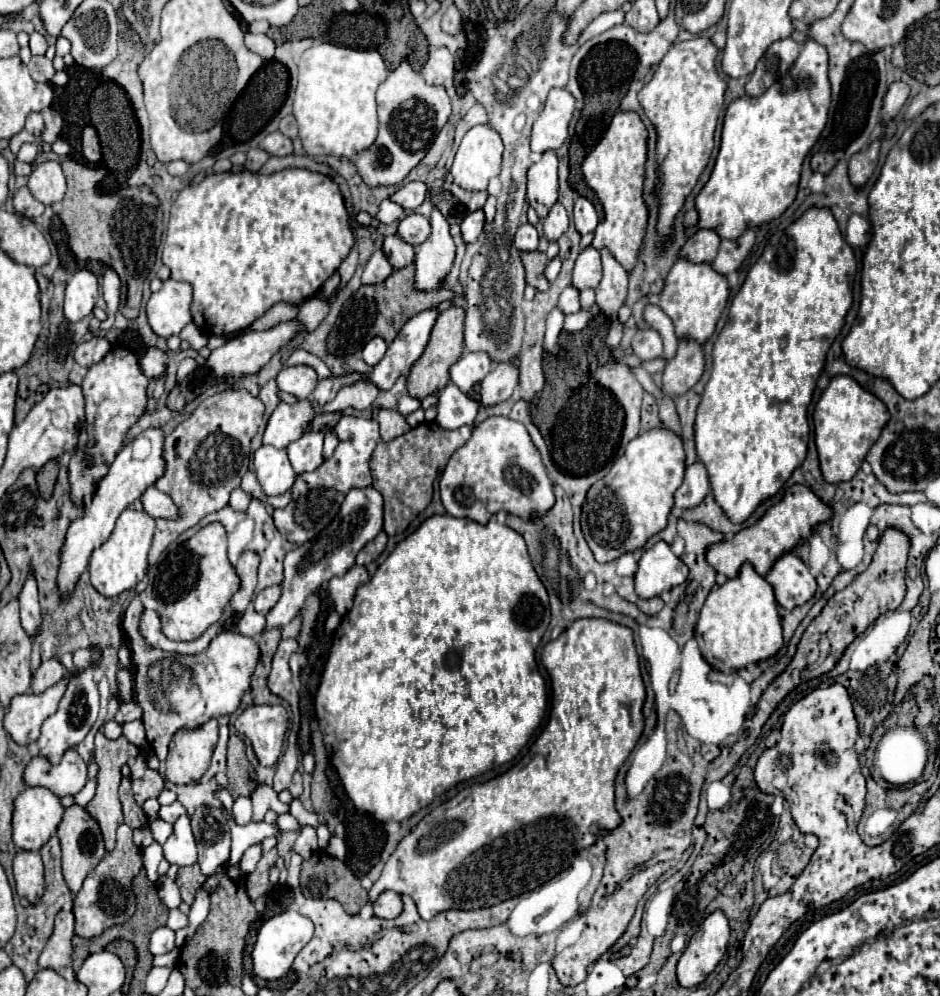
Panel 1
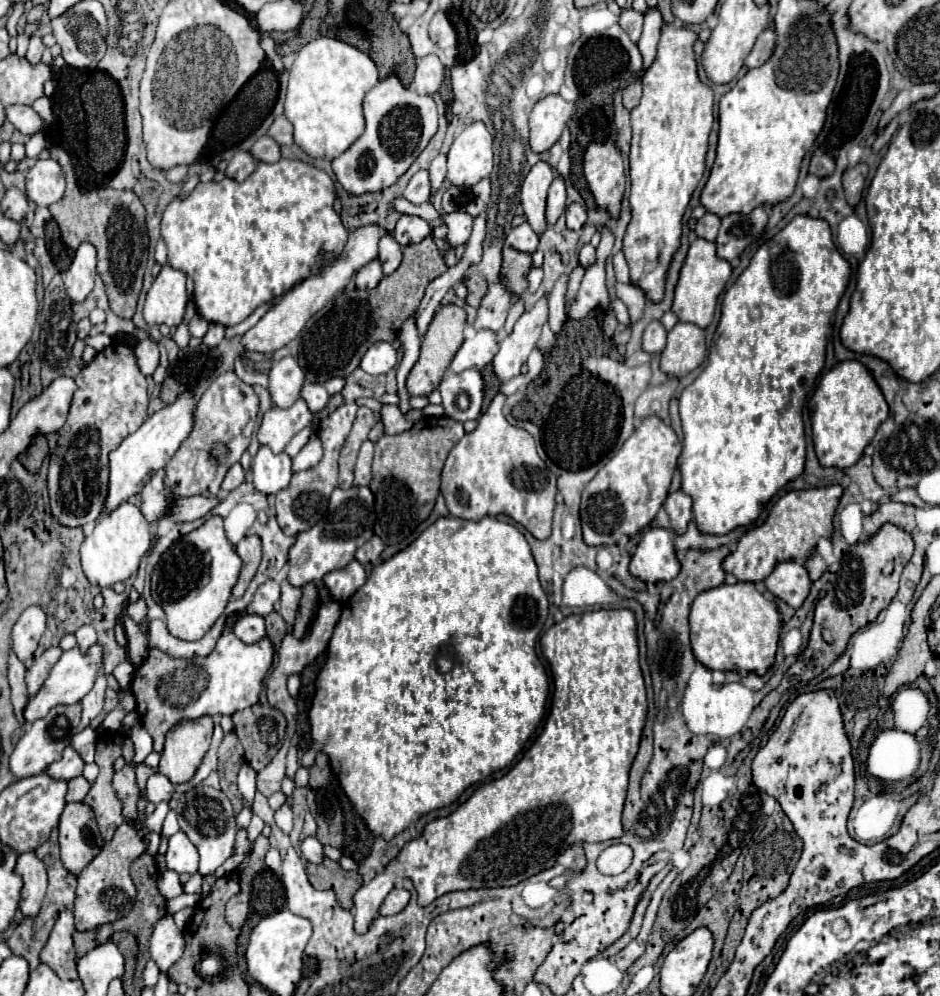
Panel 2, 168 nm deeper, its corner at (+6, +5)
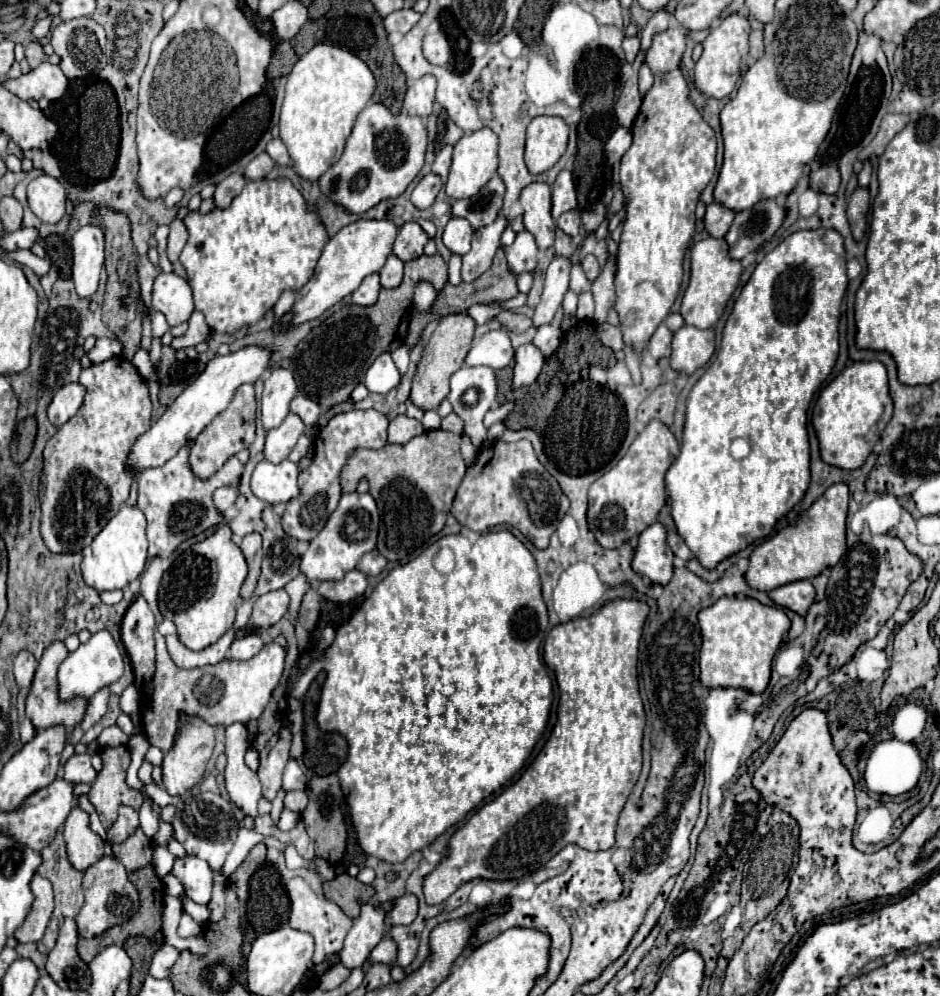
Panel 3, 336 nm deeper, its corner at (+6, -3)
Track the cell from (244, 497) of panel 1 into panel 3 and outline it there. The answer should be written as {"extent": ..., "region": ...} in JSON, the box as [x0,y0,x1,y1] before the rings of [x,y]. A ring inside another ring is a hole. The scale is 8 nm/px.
{"extent":[137,441,243,557],"region":[[[193,441],[179,449],[179,453],[169,459],[161,467],[145,469],[139,475],[139,501],[137,507],[147,517],[147,539],[149,539],[149,555],[151,557],[169,557],[183,541],[193,535],[207,531],[223,523],[223,515],[213,505],[213,491],[225,485],[237,485],[243,474],[243,465],[233,455],[227,463],[213,473],[209,479],[197,477],[189,467],[189,451]]]}

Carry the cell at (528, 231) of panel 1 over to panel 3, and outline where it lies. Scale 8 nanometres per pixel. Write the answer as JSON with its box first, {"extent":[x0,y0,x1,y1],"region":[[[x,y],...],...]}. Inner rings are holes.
{"extent":[505,231,537,275],"region":[[[529,231],[517,233],[513,245],[505,247],[505,255],[513,275],[533,273],[537,267],[537,245],[533,235],[529,235]]]}

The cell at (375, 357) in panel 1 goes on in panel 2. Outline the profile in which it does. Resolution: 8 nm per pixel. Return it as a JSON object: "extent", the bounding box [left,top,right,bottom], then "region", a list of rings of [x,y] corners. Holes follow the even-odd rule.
{"extent":[361,341,397,375],"region":[[[387,341],[373,343],[361,359],[361,369],[369,375],[385,375],[397,363],[397,351]]]}

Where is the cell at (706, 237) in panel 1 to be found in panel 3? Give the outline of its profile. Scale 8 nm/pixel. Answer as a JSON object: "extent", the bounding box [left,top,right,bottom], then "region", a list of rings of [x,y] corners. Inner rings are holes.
{"extent":[705,203,735,237],"region":[[[711,203],[711,205],[707,205],[705,229],[711,237],[723,237],[729,231],[733,219],[735,219],[735,211],[727,209],[721,203]]]}

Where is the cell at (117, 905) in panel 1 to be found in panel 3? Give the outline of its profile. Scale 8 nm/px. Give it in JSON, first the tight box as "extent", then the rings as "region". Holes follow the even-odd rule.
{"extent":[77,857,139,939],"region":[[[101,857],[95,865],[91,865],[83,877],[83,889],[85,889],[85,905],[77,915],[77,927],[81,937],[87,939],[97,937],[107,929],[129,921],[139,909],[137,889],[127,879],[127,871],[123,863],[115,857]]]}

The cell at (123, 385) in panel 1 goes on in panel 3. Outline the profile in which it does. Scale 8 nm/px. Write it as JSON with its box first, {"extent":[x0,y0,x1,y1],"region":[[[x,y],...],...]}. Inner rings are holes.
{"extent":[39,357,151,553],"region":[[[113,357],[81,371],[79,383],[87,387],[85,401],[77,415],[57,429],[43,449],[43,473],[39,485],[41,537],[51,553],[79,553],[109,523],[129,497],[133,467],[127,463],[133,443],[151,427],[151,399],[145,379],[123,357]]]}

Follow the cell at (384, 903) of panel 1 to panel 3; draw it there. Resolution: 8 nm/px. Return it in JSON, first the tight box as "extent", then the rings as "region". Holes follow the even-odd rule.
{"extent":[385,893,417,927],"region":[[[407,893],[399,899],[395,899],[395,907],[393,911],[389,911],[385,915],[385,923],[387,927],[393,927],[393,925],[409,925],[413,923],[413,919],[417,917],[417,897]]]}

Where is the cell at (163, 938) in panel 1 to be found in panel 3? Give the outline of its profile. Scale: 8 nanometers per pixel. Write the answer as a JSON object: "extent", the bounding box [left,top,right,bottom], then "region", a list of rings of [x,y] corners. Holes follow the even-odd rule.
{"extent":[149,945,179,979],"region":[[[163,945],[163,947],[155,953],[155,957],[153,957],[153,961],[151,961],[149,975],[155,977],[155,979],[165,979],[177,959],[179,959],[179,951],[177,951],[175,947],[171,947],[171,945]]]}

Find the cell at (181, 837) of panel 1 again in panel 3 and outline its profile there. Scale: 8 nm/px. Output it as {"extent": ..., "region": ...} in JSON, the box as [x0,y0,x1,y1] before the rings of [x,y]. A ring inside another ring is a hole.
{"extent":[173,855,213,905],"region":[[[187,855],[185,859],[177,859],[173,871],[183,881],[187,895],[201,905],[207,905],[211,901],[211,883],[213,883],[213,871],[203,859],[197,859],[193,855]]]}

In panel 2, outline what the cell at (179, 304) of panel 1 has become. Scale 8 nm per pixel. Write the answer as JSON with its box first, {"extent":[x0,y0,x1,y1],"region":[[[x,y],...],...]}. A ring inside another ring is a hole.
{"extent":[143,265,187,327],"region":[[[169,265],[161,267],[161,273],[147,291],[147,299],[143,305],[143,317],[147,325],[175,327],[181,323],[187,307],[185,281],[185,273],[171,269]]]}

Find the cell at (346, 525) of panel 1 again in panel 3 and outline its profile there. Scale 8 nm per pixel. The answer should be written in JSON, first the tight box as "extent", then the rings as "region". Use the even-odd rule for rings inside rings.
{"extent":[301,493,379,583],"region":[[[343,493],[339,507],[329,517],[321,533],[309,543],[309,549],[301,557],[301,571],[311,583],[321,583],[325,579],[343,579],[357,561],[375,549],[379,529],[379,511],[375,499],[369,493]]]}

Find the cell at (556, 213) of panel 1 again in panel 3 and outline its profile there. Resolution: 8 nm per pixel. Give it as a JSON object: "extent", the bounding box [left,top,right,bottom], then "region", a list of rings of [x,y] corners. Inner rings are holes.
{"extent":[553,171,577,219],"region":[[[561,171],[557,181],[553,183],[553,219],[563,215],[565,211],[577,209],[577,193],[571,171]]]}

